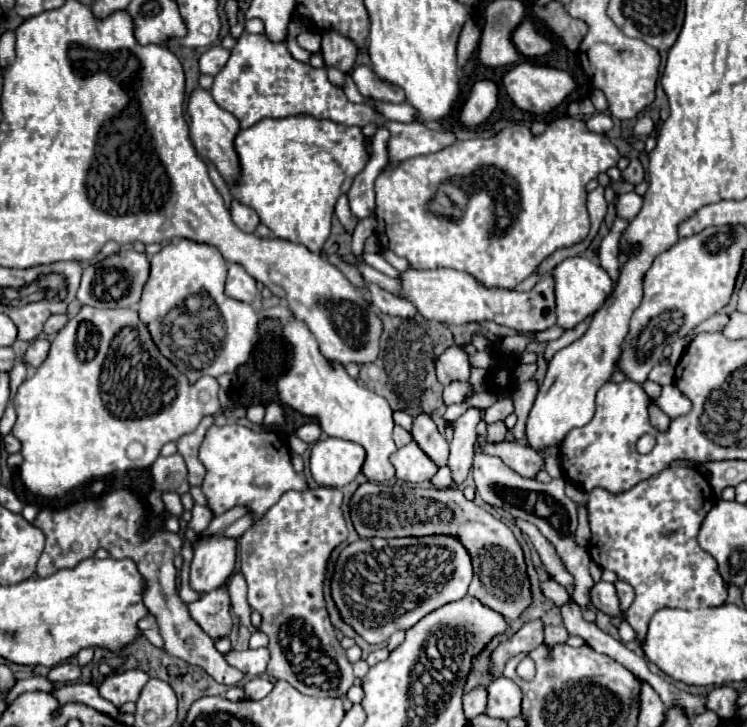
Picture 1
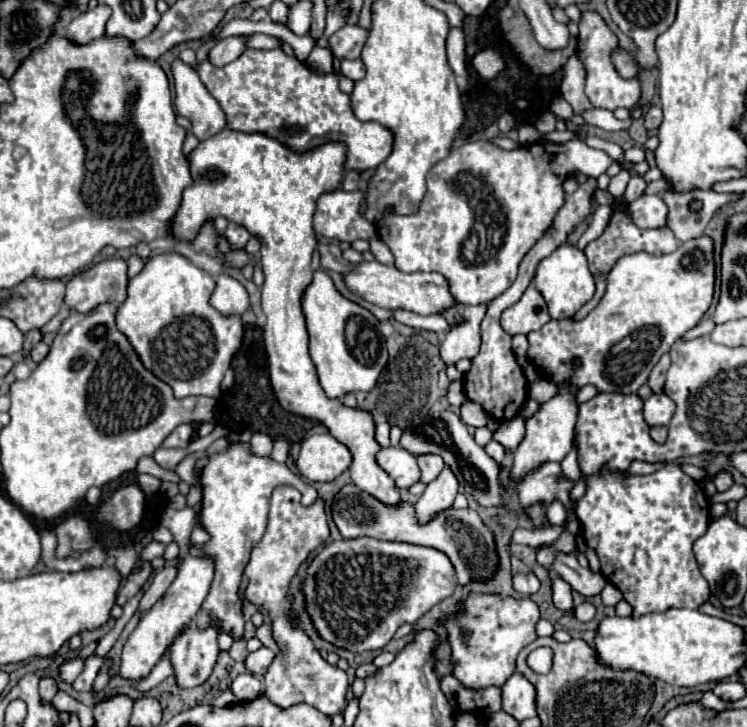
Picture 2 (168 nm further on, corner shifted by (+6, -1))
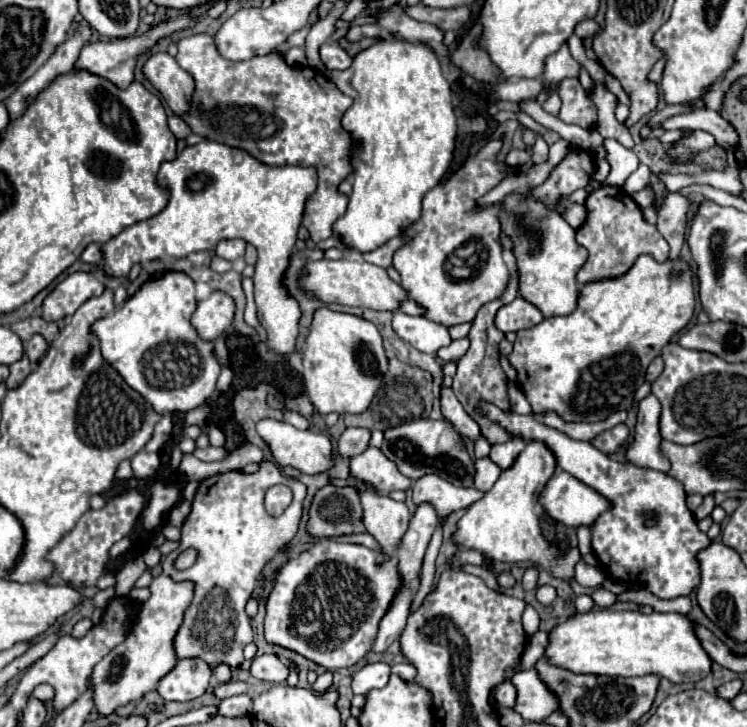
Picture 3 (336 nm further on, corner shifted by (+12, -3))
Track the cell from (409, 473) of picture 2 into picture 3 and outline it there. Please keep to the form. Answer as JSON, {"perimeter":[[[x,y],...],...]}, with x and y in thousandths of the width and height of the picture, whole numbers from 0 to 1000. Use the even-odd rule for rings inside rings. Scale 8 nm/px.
{"perimeter":[[[493,615],[469,631],[469,656],[490,664],[506,678],[522,678],[530,673],[544,675],[552,667],[546,656],[530,648],[530,640],[525,634],[514,631],[514,623],[506,615]]]}

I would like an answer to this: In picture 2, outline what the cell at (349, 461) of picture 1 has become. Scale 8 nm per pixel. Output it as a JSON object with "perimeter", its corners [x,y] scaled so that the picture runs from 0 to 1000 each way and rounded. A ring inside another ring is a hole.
{"perimeter":[[[418,598],[404,607],[399,626],[399,648],[415,664],[439,664],[466,648],[471,623],[463,612],[450,607],[444,598]]]}

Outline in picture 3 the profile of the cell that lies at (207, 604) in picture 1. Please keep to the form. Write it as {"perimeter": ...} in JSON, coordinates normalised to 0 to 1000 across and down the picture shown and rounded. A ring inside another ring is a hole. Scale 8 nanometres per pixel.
{"perimeter":[[[241,906],[236,917],[212,939],[212,953],[222,964],[257,964],[276,953],[281,917],[268,906]]]}

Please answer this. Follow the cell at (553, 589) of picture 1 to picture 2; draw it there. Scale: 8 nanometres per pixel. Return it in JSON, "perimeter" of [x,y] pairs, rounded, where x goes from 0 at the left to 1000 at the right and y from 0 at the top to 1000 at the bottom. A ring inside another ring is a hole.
{"perimeter":[[[707,788],[707,791],[688,791],[688,810],[696,816],[696,818],[715,818],[720,816],[723,810],[723,799],[715,788]]]}

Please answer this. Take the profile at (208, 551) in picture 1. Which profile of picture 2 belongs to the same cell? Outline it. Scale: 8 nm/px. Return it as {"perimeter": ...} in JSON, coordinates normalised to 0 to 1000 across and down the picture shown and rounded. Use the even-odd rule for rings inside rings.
{"perimeter":[[[252,761],[246,763],[246,772],[238,780],[238,791],[233,802],[225,807],[217,824],[212,824],[209,832],[187,851],[187,857],[182,860],[182,865],[177,868],[177,873],[166,887],[163,915],[161,915],[161,928],[166,934],[187,934],[203,923],[203,917],[214,909],[214,904],[220,901],[222,890],[233,882],[233,876],[249,860],[254,860],[254,854],[265,846],[278,818],[284,794],[286,794],[286,772],[281,766],[257,766]]]}

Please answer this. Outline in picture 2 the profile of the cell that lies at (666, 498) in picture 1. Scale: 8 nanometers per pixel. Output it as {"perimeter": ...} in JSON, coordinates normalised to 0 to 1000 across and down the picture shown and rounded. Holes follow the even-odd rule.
{"perimeter":[[[894,637],[870,653],[846,653],[833,659],[827,648],[806,648],[787,656],[787,675],[774,689],[771,708],[776,733],[787,755],[795,755],[806,772],[806,788],[846,832],[846,849],[859,849],[873,840],[892,840],[897,835],[934,838],[950,824],[950,805],[940,794],[926,747],[945,733],[950,717],[950,686],[937,664],[921,656],[910,640]]]}

